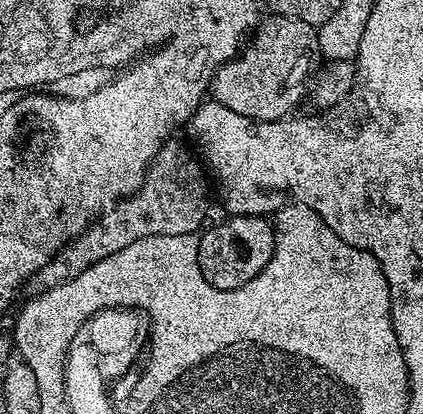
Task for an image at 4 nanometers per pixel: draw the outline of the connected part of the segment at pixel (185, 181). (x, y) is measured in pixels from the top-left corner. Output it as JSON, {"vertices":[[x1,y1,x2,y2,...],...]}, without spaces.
{"vertices":[[176,140,165,142,163,148,156,153,156,159,148,167,144,182,138,189,111,203,87,230,65,245,55,258,51,258,34,276,35,289,49,290,67,282,74,272,98,264,98,260,106,260,106,256,114,256,114,252,122,252,122,248,126,248,126,244,134,244,134,240,142,240,146,236,196,234,205,225,204,209,208,206,210,186,201,163,194,157,193,151,189,150,179,146]]}

